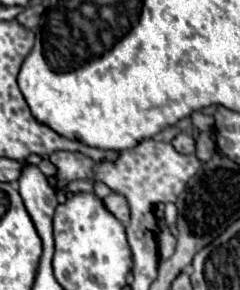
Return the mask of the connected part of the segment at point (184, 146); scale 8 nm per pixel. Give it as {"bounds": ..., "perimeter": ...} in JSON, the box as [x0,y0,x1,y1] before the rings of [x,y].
{"bounds":[172,132,194,154],"perimeter":[[[180,132],[180,134],[174,136],[172,146],[180,154],[194,154],[194,138],[188,136],[188,134],[184,134],[184,132]]]}

